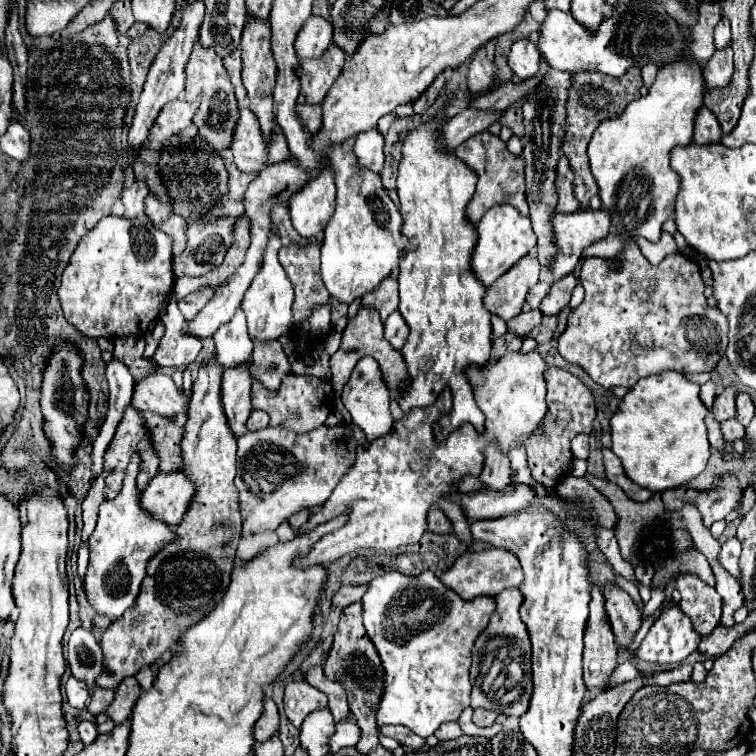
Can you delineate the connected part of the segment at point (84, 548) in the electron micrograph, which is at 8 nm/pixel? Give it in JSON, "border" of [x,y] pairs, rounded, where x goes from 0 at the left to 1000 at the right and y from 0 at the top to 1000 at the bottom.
{"border":[[[108,717],[103,726],[103,759],[110,765],[115,757],[118,746],[118,720],[116,717]]]}

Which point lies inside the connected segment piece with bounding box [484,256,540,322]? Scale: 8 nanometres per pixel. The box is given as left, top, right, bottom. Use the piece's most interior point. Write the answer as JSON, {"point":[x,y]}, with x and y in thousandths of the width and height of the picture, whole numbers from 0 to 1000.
{"point":[668,394]}

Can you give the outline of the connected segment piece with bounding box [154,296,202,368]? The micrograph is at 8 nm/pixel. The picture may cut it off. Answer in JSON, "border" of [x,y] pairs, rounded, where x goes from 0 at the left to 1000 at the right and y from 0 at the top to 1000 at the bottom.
{"border":[[[225,392],[225,397],[220,397],[220,402],[214,405],[212,421],[220,431],[220,439],[212,450],[209,463],[204,466],[206,481],[217,487],[235,487],[235,484],[254,481],[262,466],[267,463],[267,450],[241,437],[246,421],[238,415],[230,392]]]}

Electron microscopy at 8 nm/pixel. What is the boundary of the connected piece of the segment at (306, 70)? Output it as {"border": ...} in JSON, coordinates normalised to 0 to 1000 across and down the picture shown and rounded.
{"border":[[[439,58],[439,63],[434,63],[434,69],[426,77],[399,82],[397,108],[399,122],[405,127],[405,138],[423,138],[429,132],[437,114],[452,95],[455,77],[458,71]]]}

